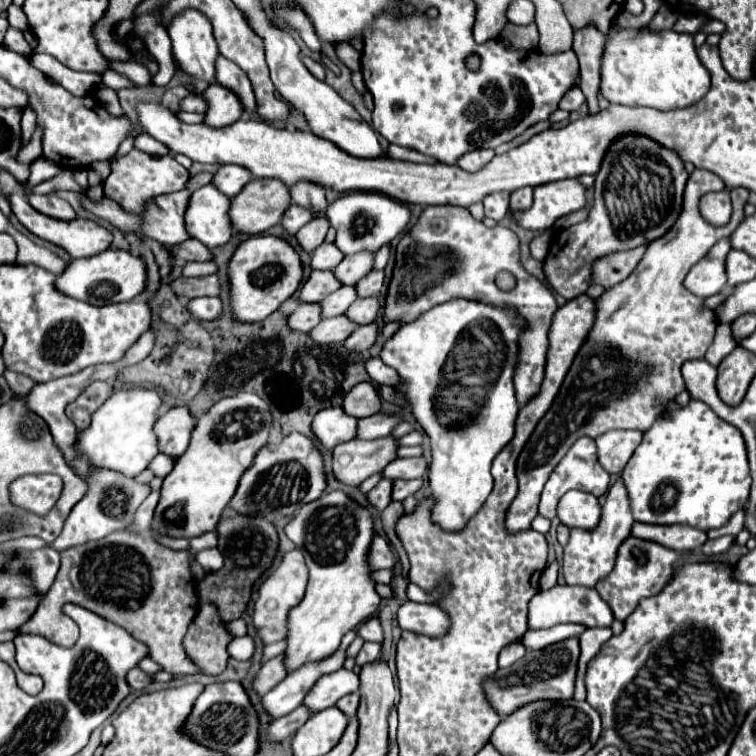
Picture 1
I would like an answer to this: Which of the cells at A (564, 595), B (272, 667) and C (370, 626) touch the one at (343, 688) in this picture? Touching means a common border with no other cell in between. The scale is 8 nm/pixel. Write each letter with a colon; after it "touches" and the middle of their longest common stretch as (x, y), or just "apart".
A: apart
B: apart
C: apart

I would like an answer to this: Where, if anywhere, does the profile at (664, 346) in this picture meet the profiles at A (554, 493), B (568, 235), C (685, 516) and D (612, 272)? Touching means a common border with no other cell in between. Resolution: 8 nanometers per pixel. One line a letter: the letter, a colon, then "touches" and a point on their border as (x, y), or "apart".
A: touches (556, 465)
B: touches (677, 216)
C: touches (659, 416)
D: touches (632, 271)

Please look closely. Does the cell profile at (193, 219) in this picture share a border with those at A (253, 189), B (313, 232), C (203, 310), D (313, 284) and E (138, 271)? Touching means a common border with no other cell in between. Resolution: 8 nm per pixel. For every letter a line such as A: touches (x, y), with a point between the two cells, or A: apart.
A: touches (229, 216)
B: apart
C: apart
D: apart
E: apart

